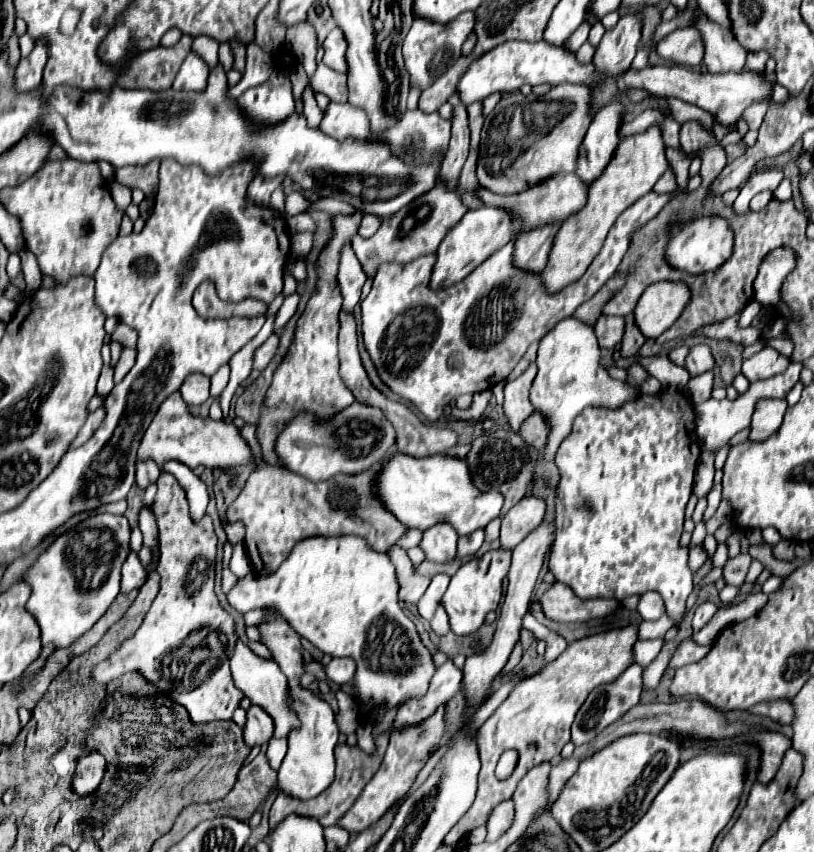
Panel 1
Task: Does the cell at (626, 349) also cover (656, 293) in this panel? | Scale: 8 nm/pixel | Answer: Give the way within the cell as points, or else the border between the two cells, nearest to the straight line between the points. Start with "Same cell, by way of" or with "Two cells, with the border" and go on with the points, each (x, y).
Two cells, with the border (633, 313), (636, 316), (637, 326), (641, 329), (641, 332), (644, 333), (646, 339)

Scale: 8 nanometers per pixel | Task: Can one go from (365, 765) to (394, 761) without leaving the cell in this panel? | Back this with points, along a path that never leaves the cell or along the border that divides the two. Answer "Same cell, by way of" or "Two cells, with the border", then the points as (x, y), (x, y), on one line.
Two cells, with the border (338, 824), (339, 820), (348, 812), (348, 809), (355, 804), (365, 786), (367, 786), (375, 772), (380, 768), (393, 730)

